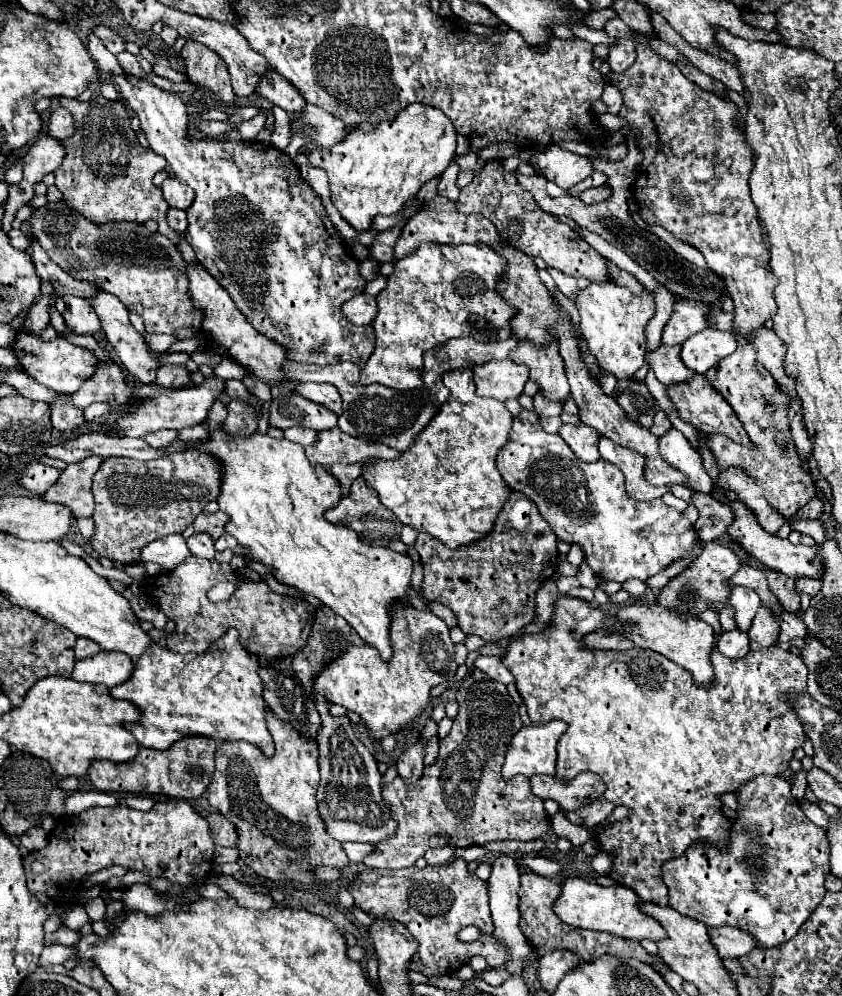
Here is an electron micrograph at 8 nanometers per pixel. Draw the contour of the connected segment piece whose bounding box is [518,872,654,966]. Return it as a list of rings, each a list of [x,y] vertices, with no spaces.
[[[524,872],[520,876],[520,930],[532,944],[532,950],[538,956],[544,956],[552,950],[572,950],[578,954],[584,962],[602,958],[604,954],[616,954],[618,958],[636,958],[640,962],[648,962],[654,966],[654,958],[640,946],[640,942],[628,942],[624,938],[616,938],[612,934],[604,932],[592,932],[592,930],[582,930],[582,928],[572,928],[554,914],[554,902],[560,896],[560,884],[556,884],[552,878],[544,878],[534,872]]]

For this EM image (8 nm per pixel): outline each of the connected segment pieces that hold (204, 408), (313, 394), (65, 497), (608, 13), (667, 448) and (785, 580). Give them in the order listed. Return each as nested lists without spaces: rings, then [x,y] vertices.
[[[220,376],[204,378],[196,386],[186,386],[180,390],[164,390],[158,398],[142,400],[140,404],[132,404],[130,412],[122,412],[116,430],[128,438],[140,438],[146,432],[154,432],[154,430],[162,430],[162,428],[182,430],[186,426],[202,424],[208,418],[208,410],[212,408],[212,404],[218,400],[218,396],[224,390],[226,390],[226,380]]]
[[[306,382],[306,384],[300,384],[296,388],[296,392],[300,396],[316,402],[316,404],[326,406],[336,416],[342,414],[342,398],[340,398],[340,392],[336,390],[336,386],[332,386],[332,384],[312,384],[312,382]]]
[[[88,456],[84,460],[68,464],[68,468],[60,476],[60,482],[44,494],[44,500],[68,506],[76,520],[91,517],[95,508],[92,478],[100,464],[102,456]]]
[[[604,8],[604,10],[598,10],[598,12],[590,12],[588,18],[584,18],[584,24],[592,30],[602,30],[604,24],[614,16],[618,16],[618,14],[614,14],[612,8]]]
[[[670,428],[664,436],[658,438],[660,442],[660,456],[670,464],[676,466],[684,476],[688,488],[704,494],[712,494],[712,480],[702,466],[702,456],[690,446],[682,432]]]
[[[766,570],[764,572],[766,578],[768,578],[768,586],[770,590],[776,594],[780,606],[784,608],[784,612],[792,612],[796,616],[802,616],[802,610],[800,610],[800,596],[796,592],[796,580],[788,578],[786,574],[780,574],[780,572],[774,572],[774,570]]]

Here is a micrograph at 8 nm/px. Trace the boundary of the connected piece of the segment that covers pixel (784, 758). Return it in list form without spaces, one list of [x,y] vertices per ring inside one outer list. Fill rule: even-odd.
[[[560,596],[552,620],[558,622],[558,624],[544,628],[540,634],[524,634],[524,636],[512,640],[512,644],[506,648],[506,656],[502,660],[512,670],[514,678],[516,678],[516,688],[518,688],[518,692],[520,692],[520,696],[522,696],[526,708],[528,708],[528,716],[530,716],[532,722],[550,722],[550,720],[558,718],[558,720],[564,720],[568,724],[568,730],[564,732],[564,736],[561,737],[557,745],[556,778],[568,782],[574,776],[578,776],[580,772],[594,772],[606,782],[604,800],[598,800],[592,806],[584,806],[580,810],[562,812],[562,814],[572,824],[586,826],[588,830],[594,828],[592,832],[596,832],[596,840],[600,844],[600,850],[604,850],[606,854],[614,856],[612,868],[610,868],[610,874],[608,874],[610,878],[614,878],[618,884],[624,884],[628,888],[632,888],[644,902],[654,902],[658,906],[666,906],[668,904],[668,888],[664,886],[662,876],[660,876],[662,862],[666,862],[670,858],[676,858],[676,856],[682,856],[686,852],[686,848],[690,848],[690,846],[694,846],[698,842],[706,842],[706,844],[712,844],[716,848],[728,848],[728,830],[730,830],[732,824],[722,814],[722,806],[724,804],[722,804],[720,796],[726,794],[726,792],[736,794],[740,786],[744,786],[746,782],[750,782],[752,778],[756,778],[760,774],[774,774],[774,776],[782,774],[788,768],[788,762],[790,762],[790,758],[794,754],[794,748],[804,746],[806,736],[804,736],[802,724],[798,722],[796,714],[788,710],[790,706],[786,706],[780,696],[786,694],[786,692],[802,692],[802,690],[806,690],[806,674],[808,674],[808,670],[806,670],[804,662],[798,656],[794,656],[788,650],[782,650],[778,646],[772,646],[772,648],[766,648],[766,650],[748,652],[744,658],[740,659],[726,658],[718,650],[712,650],[712,666],[716,670],[716,680],[712,680],[712,686],[696,686],[692,682],[692,674],[688,674],[688,670],[684,670],[682,666],[670,662],[668,658],[660,656],[656,652],[640,652],[638,648],[634,648],[634,650],[626,650],[622,654],[618,650],[588,650],[588,648],[584,648],[580,644],[582,636],[594,632],[598,628],[598,624],[604,620],[604,614],[600,610],[592,608],[592,604],[588,604],[584,600],[576,600],[576,598],[570,598],[570,596]],[[616,806],[626,806],[630,810],[630,816],[626,816],[624,820],[618,820],[614,824],[606,824],[608,816],[614,812]]]

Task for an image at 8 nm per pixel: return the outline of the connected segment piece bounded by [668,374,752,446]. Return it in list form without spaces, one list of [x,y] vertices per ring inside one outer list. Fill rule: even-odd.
[[[694,374],[692,380],[688,380],[688,382],[668,386],[668,396],[670,396],[674,408],[678,410],[678,416],[684,422],[692,424],[696,430],[706,432],[706,434],[724,434],[724,436],[728,436],[734,442],[740,442],[744,446],[752,446],[750,440],[748,440],[746,430],[742,428],[740,420],[736,418],[736,414],[732,410],[732,406],[724,398],[720,398],[720,394],[716,394],[714,386],[708,382],[706,376]]]

